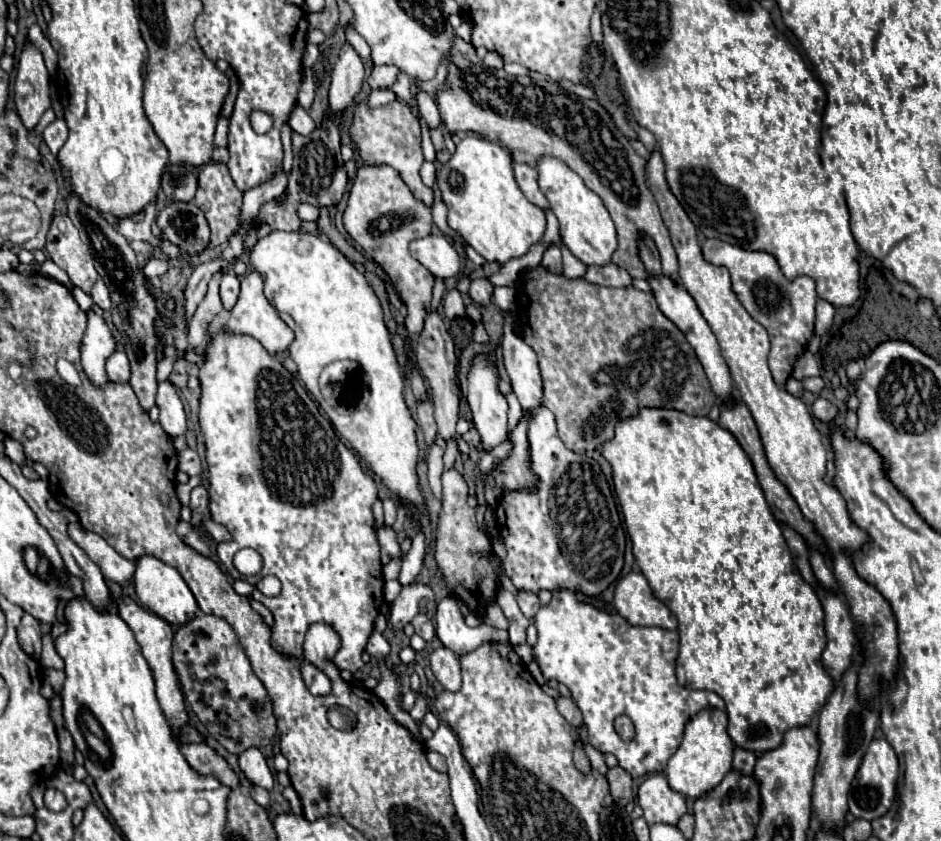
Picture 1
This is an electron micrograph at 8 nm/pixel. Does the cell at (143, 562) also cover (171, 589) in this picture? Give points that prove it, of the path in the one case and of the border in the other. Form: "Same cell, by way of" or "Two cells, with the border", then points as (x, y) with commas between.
Same cell, by way of (155, 579)

